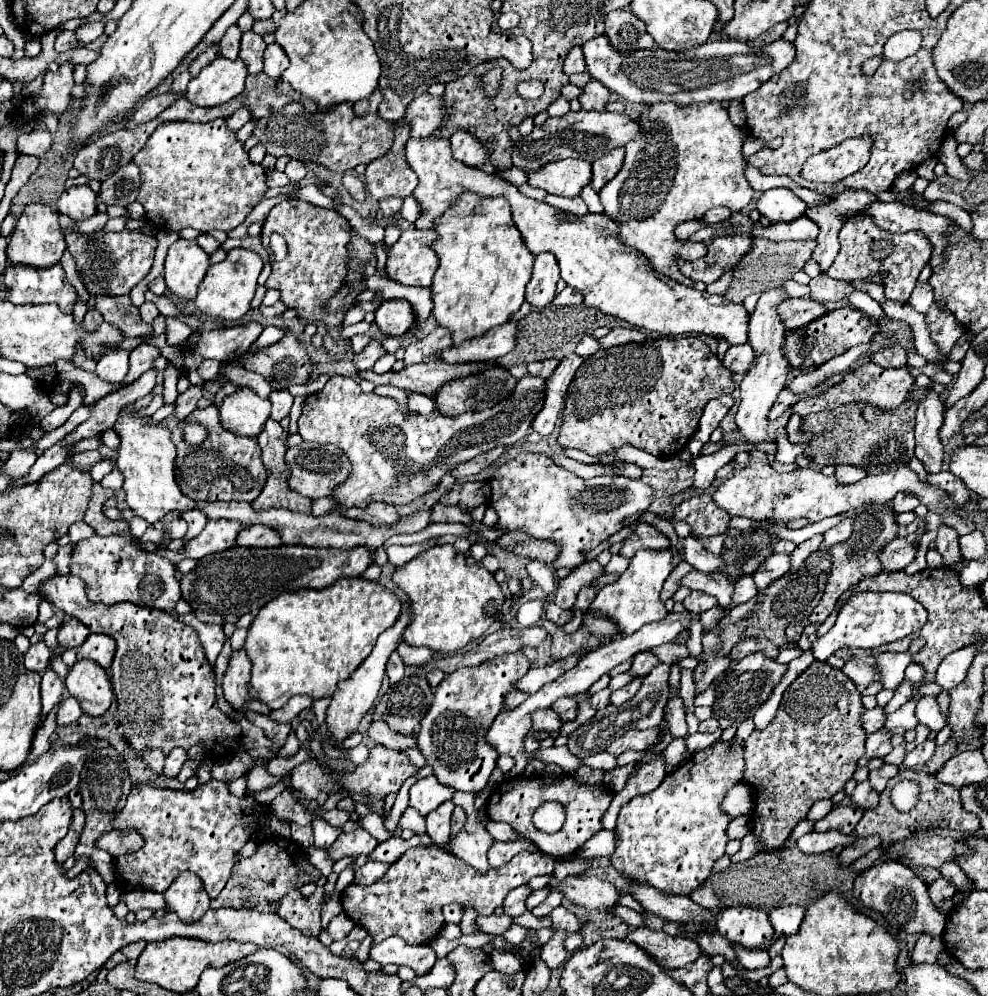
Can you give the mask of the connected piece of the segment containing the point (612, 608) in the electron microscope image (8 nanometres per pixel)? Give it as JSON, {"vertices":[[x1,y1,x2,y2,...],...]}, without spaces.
{"vertices":[[638,550,636,556,630,560,628,570,616,582,606,584,598,590,586,614,598,616,598,618,610,618,618,626,620,634,632,634,648,622,662,620,668,612,660,600,660,590,676,564,678,564,678,558,672,554,672,550,664,550,664,552]]}

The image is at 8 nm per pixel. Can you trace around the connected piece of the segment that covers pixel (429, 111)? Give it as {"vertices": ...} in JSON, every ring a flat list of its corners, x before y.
{"vertices":[[422,94,414,98,412,104,408,104,406,114,402,116,400,122,410,126,410,138,422,138,430,136,438,128,442,116,444,116,442,100,430,94]]}

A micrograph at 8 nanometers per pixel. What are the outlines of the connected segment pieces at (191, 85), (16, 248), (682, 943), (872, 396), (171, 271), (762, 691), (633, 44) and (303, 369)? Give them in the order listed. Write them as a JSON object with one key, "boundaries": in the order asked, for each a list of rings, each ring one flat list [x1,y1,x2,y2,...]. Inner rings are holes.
{"boundaries":[[[220,56,204,66,200,74,188,82,186,100,202,108,220,106,244,90,246,76,248,72,242,60,232,62]],[[28,204,22,216,18,218,14,232,10,236,10,242,8,242,8,248,6,248,8,264,50,268,60,262,64,250,66,250,66,240,58,224,58,212,46,204]],[[636,928,626,936,626,940,638,944,656,960,662,960,666,968,682,968,696,960,698,956,702,956,700,946,693,939,654,932,650,928]],[[866,362,850,372,846,372,846,378,836,384,834,388,830,388,828,392,816,396,816,398,810,398,810,400,800,400,792,406,792,414,798,414,802,420,812,414,812,412,824,412,824,410,834,410,834,408,840,408,842,404,854,404,854,402,866,402,874,408,880,408,880,410,892,410,896,404,902,404,908,396,908,390,910,386,914,384,914,378,910,376,908,368,894,368,894,370,884,370,872,362]],[[178,238,166,254,164,280,180,306,188,306,198,296,198,284,210,268,210,256,196,240]],[[754,652,746,658,742,658,732,672,718,684,716,688,716,700,712,704,712,716,718,720,720,728,730,728,730,726,740,726,744,720,752,718,758,706,762,706,774,688,780,684,782,676,786,674,786,664,780,664,762,652]],[[614,10,606,16,606,36,612,46,620,52,632,52,638,48,654,48,654,38,646,32,642,20,638,20,630,10]],[[292,332,280,342,250,354,244,368,262,374,274,390,284,390,292,384,304,384,310,374,310,358]]]}

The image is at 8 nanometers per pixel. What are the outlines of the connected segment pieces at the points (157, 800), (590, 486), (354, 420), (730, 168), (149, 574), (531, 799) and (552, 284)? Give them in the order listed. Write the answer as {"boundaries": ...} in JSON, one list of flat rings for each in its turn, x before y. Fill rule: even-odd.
{"boundaries":[[[214,778,190,792,156,788,152,784,132,786,126,806,114,818,114,830,138,832,144,838,144,846,114,862,116,882,126,884,126,888,166,892,180,872,192,870,202,878,206,892,216,898,226,886,234,862,238,862,238,852,260,830,266,818,272,816,272,808,256,800,250,806,254,808,246,814,240,798,228,790,228,784]],[[518,454,514,460,494,470,488,486,488,504,498,514,494,528,502,534,524,532,532,538,558,544,560,554,552,563,556,570,580,566,590,550,622,530,622,522,628,516,642,514,652,502,652,488,642,480,626,476,582,480,566,468,556,466,546,454]],[[332,376,324,390,308,396,298,420,298,434,319,444,336,444,352,462,346,484,338,484,334,496,336,506,330,512,344,514,350,508,368,508,372,502,390,506,410,504,426,492,432,492,444,474,458,464,488,452,496,446,512,446,530,432,534,416,544,404,544,380,524,376,518,380,510,398,490,410,464,412,448,418,440,412,430,416,408,418,400,412,398,402,378,394,364,394,350,376]],[[658,102,644,106,640,114,640,132,634,142,626,144,626,160,622,170,600,190,600,200,604,212,620,226,620,238,630,248,640,250,650,264,664,276,678,280,680,284,690,284,688,278,680,272,678,260,694,262,708,254,704,242,688,242,674,236,674,228,686,220,702,218,708,210,716,207,727,207,732,213,742,211,752,200,754,190,750,188,744,176,744,156,742,144,746,134,742,128,734,126,728,118,728,110,714,104,690,104,678,108,672,102]],[[96,534,88,540,80,540,72,554,70,574,86,582,86,594,94,602,132,602,138,606,170,612,182,598,180,582,176,580,176,568,172,562,158,554,142,552,138,546,130,544,130,538,124,536,102,538]],[[520,776,520,778,512,778,512,780,502,782,496,788,496,792,490,796,486,810,488,810,490,820,508,822,518,834,532,840,540,852,550,854,554,858,564,858,564,856,574,854,586,840,590,840,598,830,602,830,600,818,606,812,606,808,610,806,612,796,614,796,612,788,604,782,580,784,580,782,576,782,574,776,538,776,538,778],[546,800,558,800,566,808,566,822,554,834,540,832,532,824,532,814]],[[536,254,534,256,534,274,526,286,526,302,532,306,548,306,556,296,558,282,558,262,552,254]]]}

